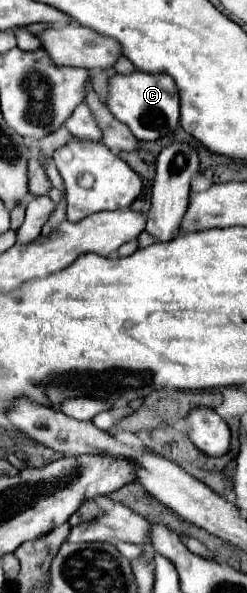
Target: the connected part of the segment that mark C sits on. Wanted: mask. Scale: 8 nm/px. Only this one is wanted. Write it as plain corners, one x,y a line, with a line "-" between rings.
135,70
133,74
115,74
109,78
109,94
105,104
137,140
163,138
179,124
179,94
173,78
167,74
145,74
141,70

